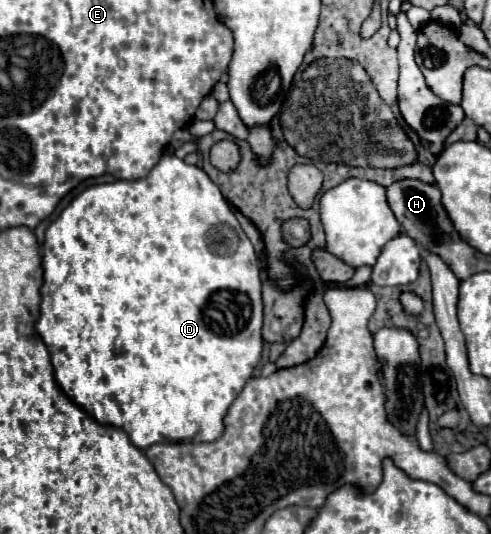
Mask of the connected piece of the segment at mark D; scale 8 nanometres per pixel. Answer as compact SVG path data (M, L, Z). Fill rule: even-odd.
M164 154L160 162L152 168L146 178L140 180L116 180L110 184L96 184L86 188L78 194L64 212L48 226L46 240L44 240L44 254L42 254L42 288L40 288L40 316L36 320L36 332L48 346L54 376L58 386L64 390L68 398L72 398L78 406L82 406L96 422L110 424L124 428L128 438L134 446L144 450L156 442L214 442L222 436L222 418L228 406L244 388L246 380L252 376L254 368L258 366L260 352L262 352L262 294L260 294L260 266L256 254L252 254L252 244L244 236L230 204L224 200L220 188L200 170L198 166L190 166L176 156ZM206 232L210 244L216 247L219 243L226 243L219 248L221 252L214 253L206 244Z

